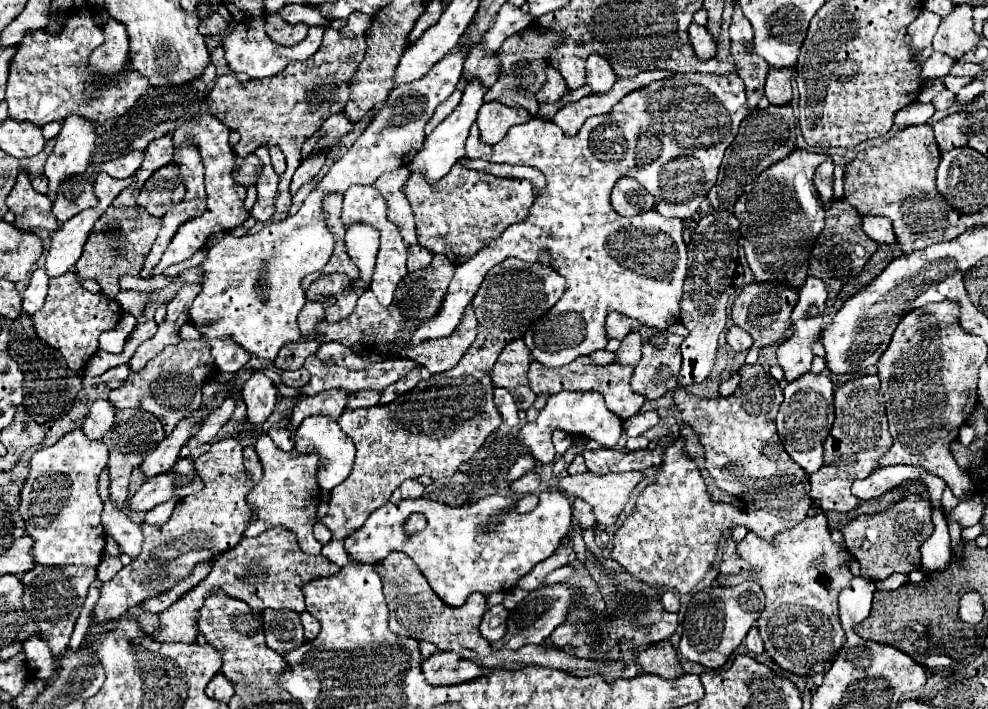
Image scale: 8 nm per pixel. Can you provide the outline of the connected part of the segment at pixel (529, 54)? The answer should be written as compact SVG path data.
M530 24L530 28L526 28L524 32L516 32L508 36L502 48L496 52L496 58L500 62L498 82L492 88L488 88L488 92L484 94L484 102L496 100L506 106L522 106L532 116L536 116L538 114L536 92L544 86L544 80L546 80L546 66L548 66L546 56L554 52L560 44L562 42L556 32L546 28L536 28L536 24Z

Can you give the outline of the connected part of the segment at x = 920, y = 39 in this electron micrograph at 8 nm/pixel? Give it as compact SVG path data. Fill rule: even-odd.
M926 8L920 10L918 18L908 26L908 36L910 36L910 44L914 50L922 50L928 48L928 44L932 42L936 28L940 26L940 16L936 16L934 12L928 12Z

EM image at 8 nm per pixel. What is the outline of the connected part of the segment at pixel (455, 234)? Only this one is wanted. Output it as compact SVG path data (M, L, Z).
M460 163L436 184L424 182L424 176L414 172L404 192L416 216L418 242L432 254L448 256L456 266L470 260L484 244L496 240L510 224L524 222L536 198L528 180L496 178L492 174L474 172Z

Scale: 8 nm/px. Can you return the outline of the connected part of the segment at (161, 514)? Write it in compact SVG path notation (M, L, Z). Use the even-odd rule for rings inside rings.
M168 500L168 502L164 502L164 504L158 504L156 508L152 508L150 512L146 512L146 522L148 524L154 524L154 526L162 526L170 516L172 516L172 510L174 510L174 506L176 506L176 502L178 500Z

